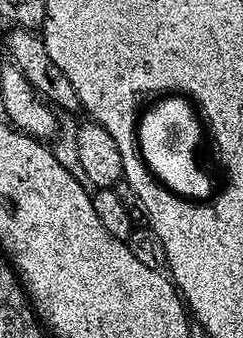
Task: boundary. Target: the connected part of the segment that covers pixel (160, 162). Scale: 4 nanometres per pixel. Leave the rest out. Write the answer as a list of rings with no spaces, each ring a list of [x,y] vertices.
[[[166,94],[155,100],[158,101],[147,112],[145,109],[141,113],[137,123],[136,144],[142,158],[151,173],[171,192],[199,202],[205,201],[215,191],[206,156],[202,153],[202,147],[208,144],[207,125],[185,95]]]

